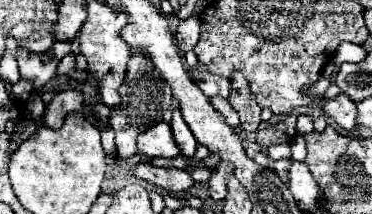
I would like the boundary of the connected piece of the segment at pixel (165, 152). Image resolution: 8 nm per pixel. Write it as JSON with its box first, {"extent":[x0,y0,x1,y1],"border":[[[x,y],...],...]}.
{"extent":[137,123,181,157],"border":[[[159,123],[137,137],[137,153],[145,157],[177,157],[181,147],[175,143],[171,127],[167,123]]]}

